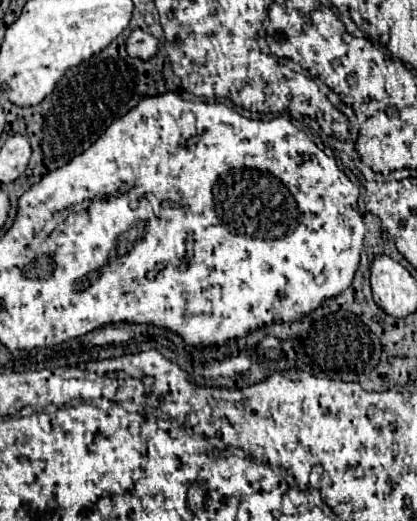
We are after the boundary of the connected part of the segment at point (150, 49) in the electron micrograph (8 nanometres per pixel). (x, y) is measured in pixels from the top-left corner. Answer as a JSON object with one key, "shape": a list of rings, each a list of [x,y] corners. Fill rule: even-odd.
{"shape":[[[134,29],[126,39],[126,51],[130,57],[148,61],[158,53],[158,39],[144,29]]]}

